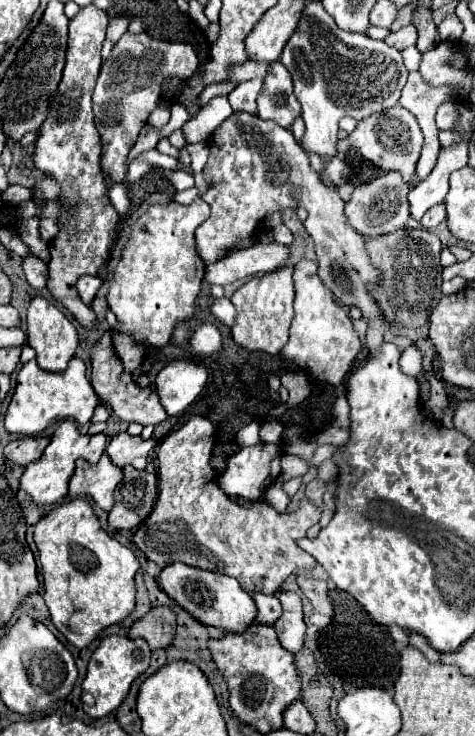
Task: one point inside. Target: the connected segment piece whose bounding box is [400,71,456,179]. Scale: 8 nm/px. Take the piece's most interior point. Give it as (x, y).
(420, 99)

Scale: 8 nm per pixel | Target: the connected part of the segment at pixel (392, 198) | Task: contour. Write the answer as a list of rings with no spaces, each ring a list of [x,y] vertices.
[[[386,171],[382,177],[376,177],[368,183],[356,185],[352,199],[346,203],[346,217],[348,223],[360,233],[360,235],[384,235],[394,233],[396,229],[406,227],[408,215],[408,183],[402,183],[398,171]]]

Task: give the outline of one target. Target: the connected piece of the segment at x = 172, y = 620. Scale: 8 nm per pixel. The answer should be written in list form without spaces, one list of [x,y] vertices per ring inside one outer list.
[[[154,607],[148,615],[136,621],[130,629],[130,637],[142,637],[150,645],[152,651],[166,649],[174,641],[176,631],[176,617],[170,607]]]

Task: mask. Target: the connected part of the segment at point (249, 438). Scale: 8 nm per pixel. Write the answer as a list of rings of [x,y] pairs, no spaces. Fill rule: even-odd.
[[[250,421],[250,423],[242,425],[242,427],[238,429],[238,433],[236,433],[236,441],[238,441],[238,445],[242,445],[242,447],[258,443],[258,441],[260,441],[260,439],[258,439],[258,423],[256,423],[256,421]]]

